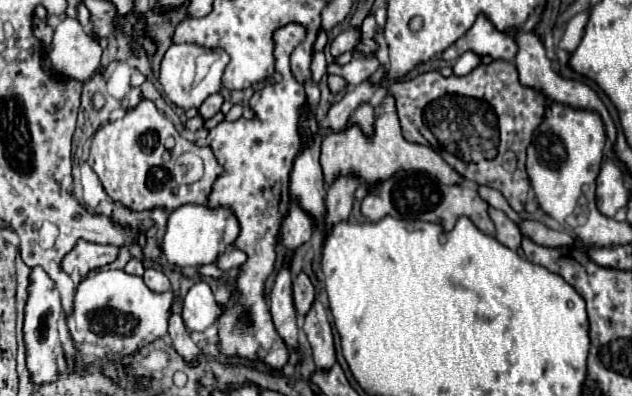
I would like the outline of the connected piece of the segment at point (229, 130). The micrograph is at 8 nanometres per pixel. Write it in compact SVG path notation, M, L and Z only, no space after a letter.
M290 23L274 33L276 69L278 71L282 69L282 79L278 83L268 83L266 87L262 87L260 91L256 91L252 95L252 99L250 99L250 109L254 111L252 119L238 119L234 123L220 121L214 129L210 129L210 133L206 137L206 145L214 151L216 159L224 165L224 175L220 175L218 181L214 183L214 189L212 189L206 205L212 208L222 205L222 207L228 207L236 213L236 217L240 221L240 235L238 235L234 247L248 253L248 261L242 265L240 277L238 277L238 293L232 295L230 303L222 305L222 315L218 319L220 347L226 355L262 359L264 363L278 367L278 369L284 367L288 361L288 347L284 345L282 337L278 335L278 331L272 323L272 315L270 315L270 309L268 309L266 297L264 297L264 281L274 269L274 247L278 243L278 229L280 229L280 223L290 207L288 175L290 175L294 157L302 149L302 137L298 133L298 117L300 117L302 105L306 103L306 93L304 93L304 87L294 79L294 75L290 71L290 53L294 51L294 47L302 39L304 39L304 29L296 23Z

